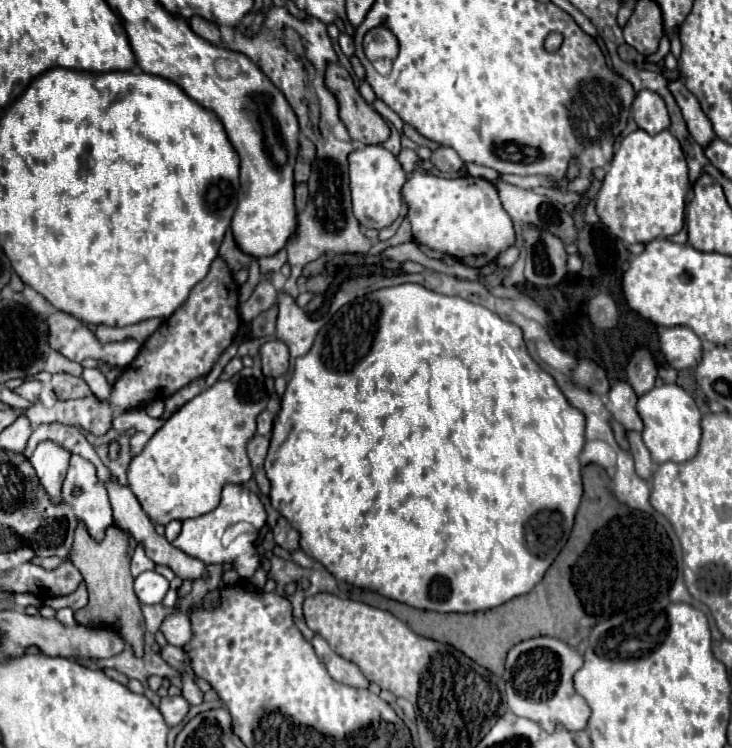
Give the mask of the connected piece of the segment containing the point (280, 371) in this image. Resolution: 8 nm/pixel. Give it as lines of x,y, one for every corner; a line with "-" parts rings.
272,340
266,342
260,348
260,358
262,358
262,372
264,376
270,378
278,378
278,376
286,376
288,374
288,346
280,340

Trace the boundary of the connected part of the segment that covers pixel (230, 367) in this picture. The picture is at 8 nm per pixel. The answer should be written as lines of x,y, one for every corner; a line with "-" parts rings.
236,356
236,358
232,358
226,366
224,366
224,370
222,370
222,374
220,374
220,380
230,380
236,372
240,372
242,370
242,360

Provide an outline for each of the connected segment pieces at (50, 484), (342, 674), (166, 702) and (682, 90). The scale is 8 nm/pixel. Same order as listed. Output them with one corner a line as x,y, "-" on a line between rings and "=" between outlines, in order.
40,442
30,458
30,464
38,474
40,486
48,492
54,504
60,504
62,500
62,482
68,470
68,458
70,452
54,442
=
314,636
310,640
310,644
316,648
316,654
318,658
322,660
322,664
326,666
328,674
336,680
336,682
342,682
346,686
354,686
354,688
366,688
368,686
368,680
364,678
364,674
358,670
356,664
344,660
342,656
338,656
330,646
328,642
322,638
322,636
=
182,694
180,696
166,696
160,702
160,712
166,718
166,724
168,726
180,724
186,718
188,710
190,710
190,704
184,700
=
682,80
670,82
670,90
672,90
672,94
682,110
682,116
686,120
690,136
700,146
708,146
712,140
716,140
716,134
712,132
712,122
708,120
708,116
704,116
700,102
696,100
696,96
692,96
692,92
688,92
684,82

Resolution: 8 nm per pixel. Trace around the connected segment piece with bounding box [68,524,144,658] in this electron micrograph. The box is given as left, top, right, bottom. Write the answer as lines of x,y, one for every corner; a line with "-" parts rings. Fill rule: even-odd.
78,524
68,560
80,570
80,574
88,586
88,592
90,592
90,602
86,604
84,614
82,614
82,610
76,612
76,622
84,624
84,626
116,626
118,624
118,632
134,648
134,654
138,658
142,658
142,654
144,654
144,618
142,618
140,602
134,594
134,578
130,574
130,558
134,554
136,544
138,542
128,532
120,530
116,524
106,528
104,540
100,540
100,542
92,540
92,536
88,536
88,530
84,528
84,524

